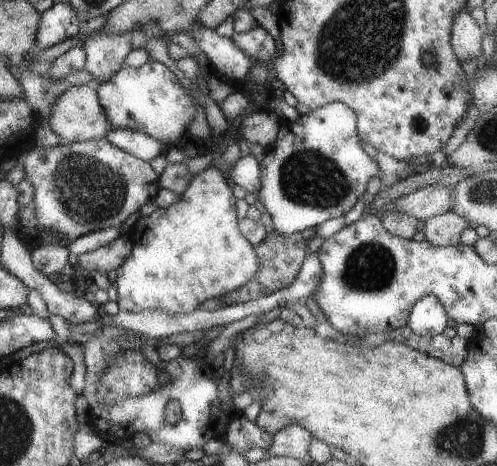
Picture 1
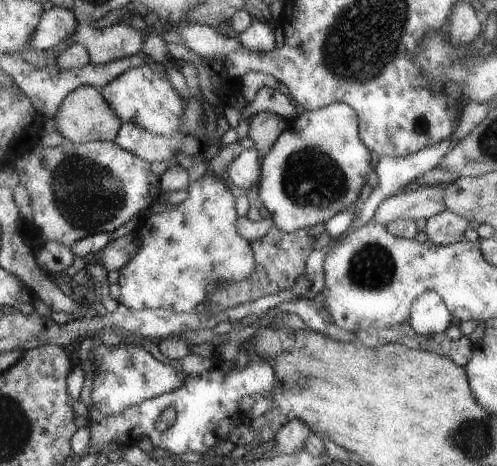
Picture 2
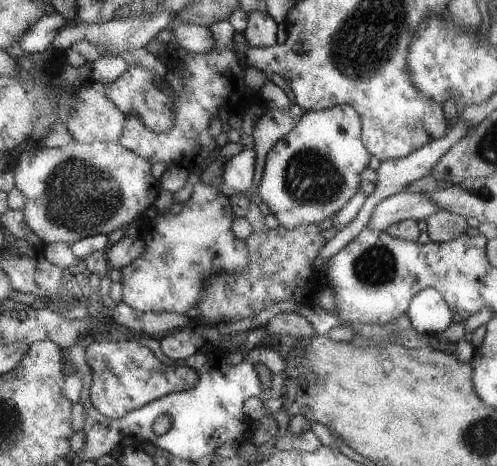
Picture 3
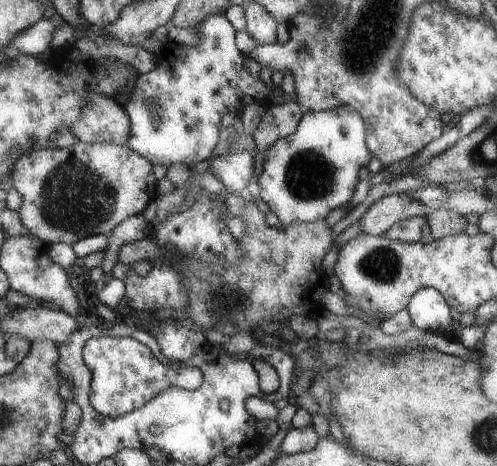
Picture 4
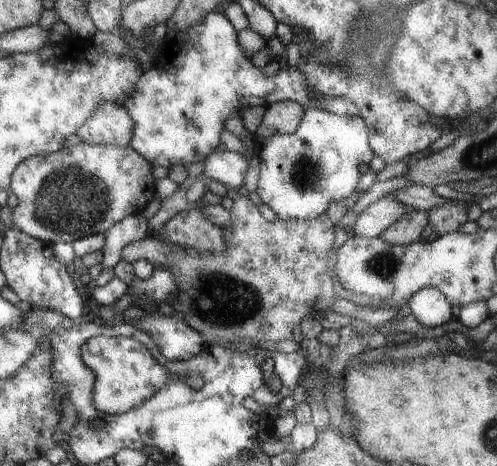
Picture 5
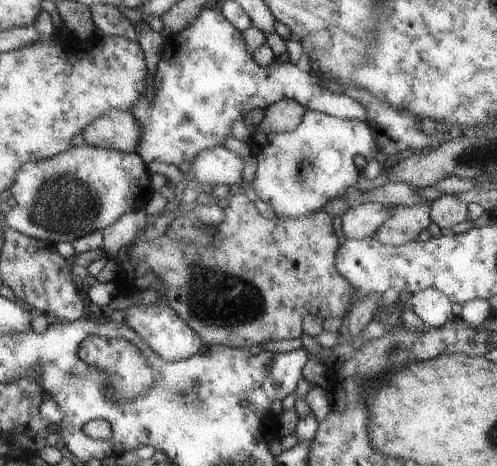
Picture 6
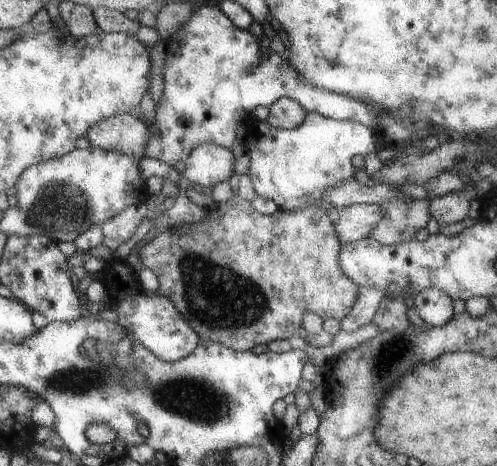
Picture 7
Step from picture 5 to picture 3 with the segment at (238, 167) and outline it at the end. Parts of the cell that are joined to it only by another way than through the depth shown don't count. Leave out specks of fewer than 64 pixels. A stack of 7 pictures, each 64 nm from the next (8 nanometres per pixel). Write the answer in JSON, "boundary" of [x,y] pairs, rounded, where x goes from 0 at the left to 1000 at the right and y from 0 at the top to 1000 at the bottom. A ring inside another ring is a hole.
{"boundary":[[[493,322],[481,335],[453,339],[453,365],[449,382],[461,403],[469,403],[477,416],[493,416],[505,403],[513,403],[513,378],[517,378],[517,322]]]}

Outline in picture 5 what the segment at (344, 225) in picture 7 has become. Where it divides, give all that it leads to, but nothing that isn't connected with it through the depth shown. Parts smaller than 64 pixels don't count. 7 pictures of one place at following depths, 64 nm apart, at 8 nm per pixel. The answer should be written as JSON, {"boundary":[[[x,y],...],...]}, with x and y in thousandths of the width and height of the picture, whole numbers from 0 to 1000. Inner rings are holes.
{"boundary":[[[763,429],[755,438],[742,438],[730,446],[722,464],[714,464],[710,481],[702,481],[694,494],[702,506],[726,506],[726,511],[763,511],[779,489],[787,489],[803,468],[811,468],[823,451],[811,433],[795,429]]]}

